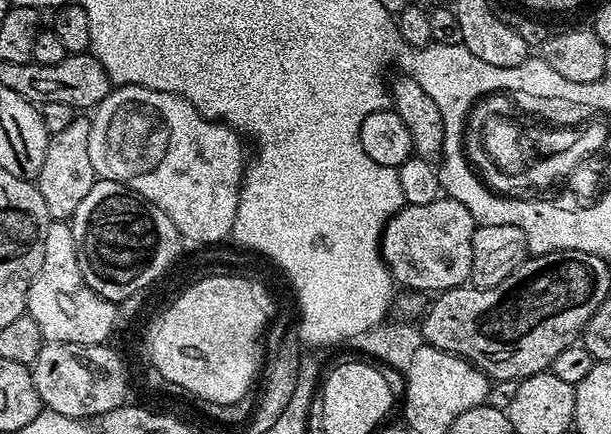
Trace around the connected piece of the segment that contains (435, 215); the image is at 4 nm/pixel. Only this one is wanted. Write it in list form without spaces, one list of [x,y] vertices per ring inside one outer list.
[[[440,196],[432,204],[404,205],[382,229],[380,249],[390,277],[410,292],[455,290],[469,283],[472,272],[472,236],[476,223],[460,200]]]

